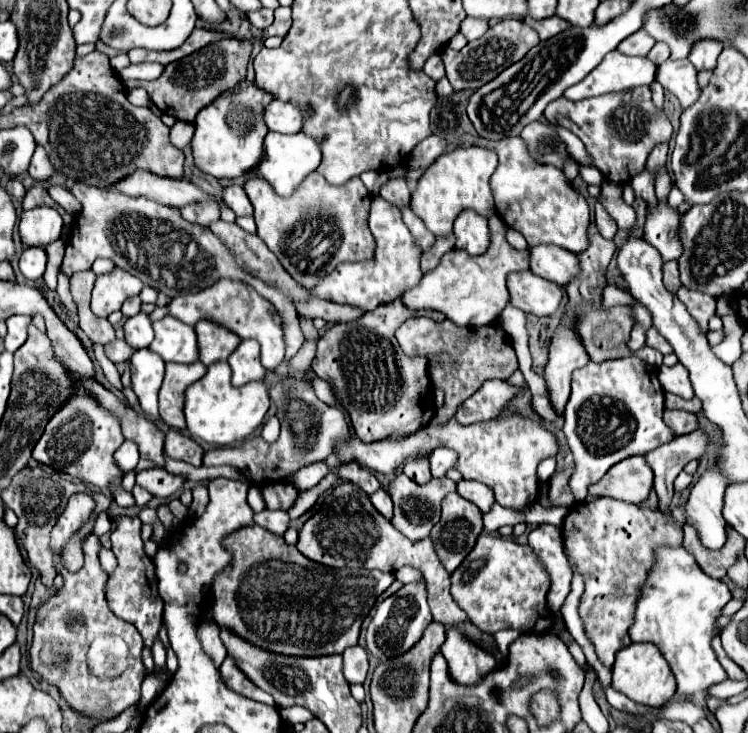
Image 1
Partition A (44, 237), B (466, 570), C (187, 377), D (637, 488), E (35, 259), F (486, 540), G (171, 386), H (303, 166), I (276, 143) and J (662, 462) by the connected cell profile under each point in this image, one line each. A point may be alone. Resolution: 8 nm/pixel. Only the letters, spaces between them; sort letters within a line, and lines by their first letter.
A
B F
C G
D
E
H I
J

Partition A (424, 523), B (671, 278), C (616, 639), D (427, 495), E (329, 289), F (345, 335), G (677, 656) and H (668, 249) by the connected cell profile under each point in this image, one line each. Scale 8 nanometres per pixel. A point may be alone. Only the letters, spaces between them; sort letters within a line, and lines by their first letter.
A D
B
C
E
F
G
H

